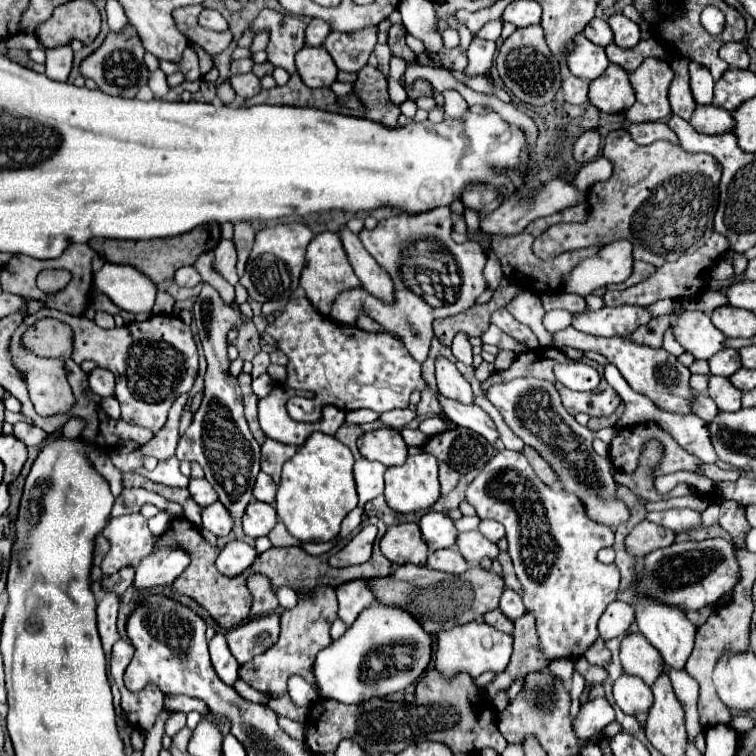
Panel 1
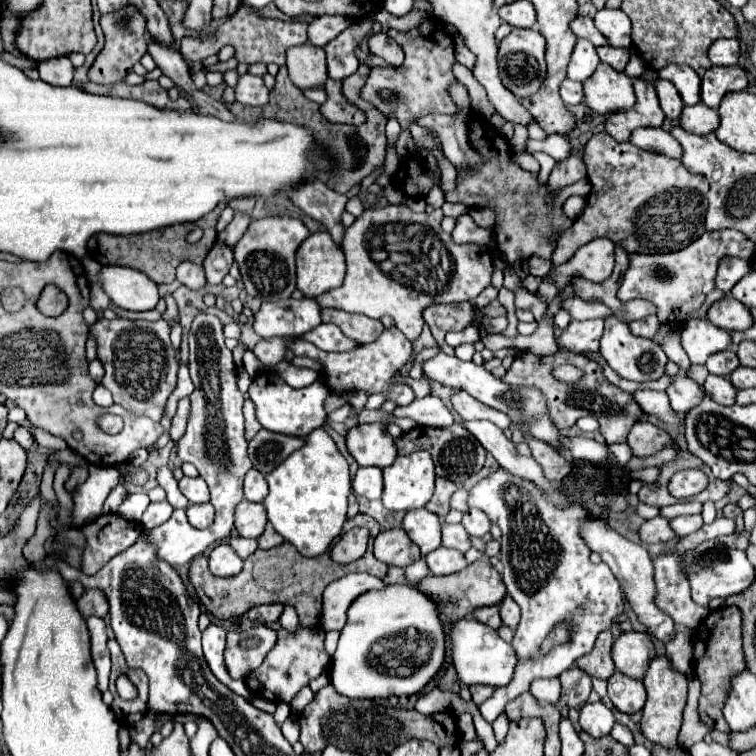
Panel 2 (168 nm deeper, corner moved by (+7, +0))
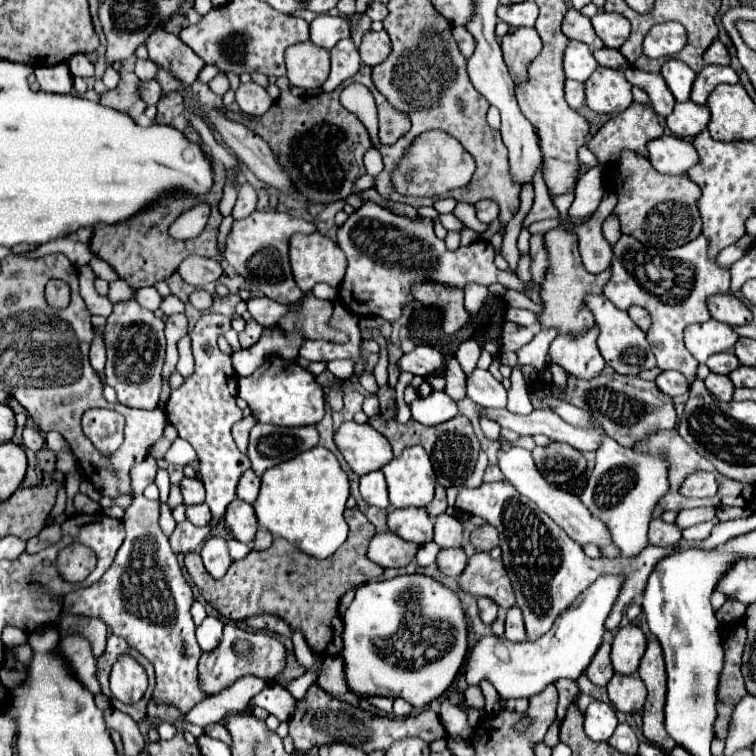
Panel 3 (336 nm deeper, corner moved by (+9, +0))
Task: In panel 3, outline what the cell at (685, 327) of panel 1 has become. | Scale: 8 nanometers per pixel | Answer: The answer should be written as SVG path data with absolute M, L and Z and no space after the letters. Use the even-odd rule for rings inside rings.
M708 320L702 324L690 324L684 330L684 344L688 352L702 364L708 356L732 350L738 336L728 324L718 320Z

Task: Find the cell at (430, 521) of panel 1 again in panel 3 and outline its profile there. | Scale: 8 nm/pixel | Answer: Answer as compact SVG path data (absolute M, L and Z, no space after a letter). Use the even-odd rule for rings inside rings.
M426 508L392 510L388 514L388 528L400 538L404 538L406 542L414 542L418 546L424 546L434 538L432 520Z

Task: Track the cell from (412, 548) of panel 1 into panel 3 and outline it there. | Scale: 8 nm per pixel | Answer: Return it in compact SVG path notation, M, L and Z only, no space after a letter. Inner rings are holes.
M394 532L376 534L368 548L368 558L382 568L396 568L396 566L408 566L418 552L418 546L412 542L402 540Z

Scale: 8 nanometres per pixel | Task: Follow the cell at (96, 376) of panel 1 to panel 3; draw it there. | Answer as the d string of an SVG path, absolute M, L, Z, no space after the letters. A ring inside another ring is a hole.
M100 336L100 338L94 338L90 346L90 364L96 374L104 372L104 362L106 362L106 350L104 350L104 340Z

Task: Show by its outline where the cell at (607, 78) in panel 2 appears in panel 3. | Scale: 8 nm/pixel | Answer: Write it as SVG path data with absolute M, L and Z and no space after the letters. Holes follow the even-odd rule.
M600 66L586 80L586 104L598 114L620 114L632 104L630 88L622 72Z

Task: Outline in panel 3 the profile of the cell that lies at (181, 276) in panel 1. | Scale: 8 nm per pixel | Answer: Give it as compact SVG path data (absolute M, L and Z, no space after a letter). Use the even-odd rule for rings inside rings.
M188 256L180 266L178 274L184 282L200 288L208 282L216 282L222 276L222 266L218 260L212 258L200 258L200 256Z

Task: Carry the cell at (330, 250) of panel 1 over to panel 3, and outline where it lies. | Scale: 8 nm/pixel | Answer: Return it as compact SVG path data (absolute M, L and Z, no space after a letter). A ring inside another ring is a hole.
M318 232L308 234L308 236L298 234L290 240L290 264L292 264L294 280L304 294L308 294L320 282L324 282L332 288L338 288L344 278L344 272L346 272L346 256L340 250L340 246L336 242L332 242L328 236L322 236Z

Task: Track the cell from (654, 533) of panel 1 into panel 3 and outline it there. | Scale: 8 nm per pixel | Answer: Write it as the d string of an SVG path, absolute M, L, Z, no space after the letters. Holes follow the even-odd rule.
M660 518L650 522L650 530L648 530L650 544L656 544L656 546L674 546L680 538L682 538L682 532L674 524L666 524Z

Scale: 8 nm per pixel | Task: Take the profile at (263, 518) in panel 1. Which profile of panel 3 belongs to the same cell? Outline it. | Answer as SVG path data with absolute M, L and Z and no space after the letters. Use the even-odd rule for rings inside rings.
M236 498L228 510L226 510L226 526L232 532L232 536L244 544L250 544L258 532L258 520L254 506Z

